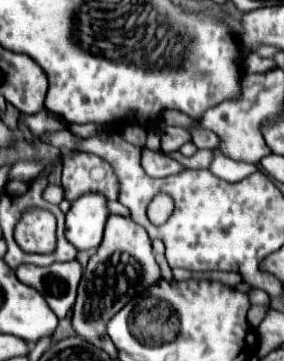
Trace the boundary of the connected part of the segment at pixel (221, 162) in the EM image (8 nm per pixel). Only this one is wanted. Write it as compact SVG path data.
M215 153L215 159L209 167L209 171L229 183L237 183L245 177L249 177L251 173L257 171L257 165L251 165L251 163L243 163L243 161L233 161L221 153Z

